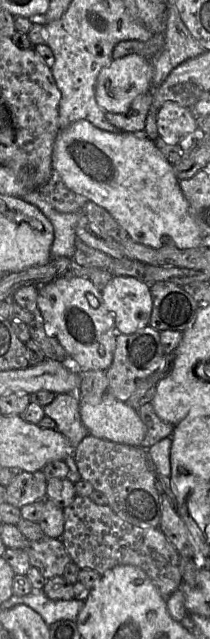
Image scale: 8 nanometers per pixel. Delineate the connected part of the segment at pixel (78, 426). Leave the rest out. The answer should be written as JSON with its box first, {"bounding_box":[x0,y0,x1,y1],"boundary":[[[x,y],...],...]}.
{"bounding_box":[43,394,88,447],"boundary":[[[56,394],[55,399],[43,406],[45,416],[56,422],[56,430],[62,433],[72,447],[76,447],[88,435],[88,429],[80,417],[79,395]]]}

